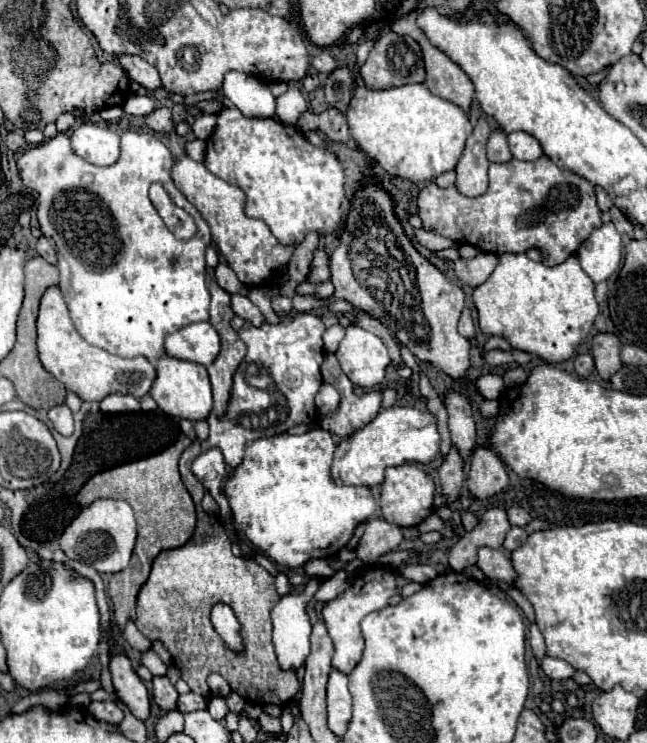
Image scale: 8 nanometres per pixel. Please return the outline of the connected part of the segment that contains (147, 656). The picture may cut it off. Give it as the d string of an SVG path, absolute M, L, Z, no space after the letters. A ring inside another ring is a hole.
M154 650L142 652L142 664L152 672L152 676L164 676L166 674L166 664L160 660L160 656Z

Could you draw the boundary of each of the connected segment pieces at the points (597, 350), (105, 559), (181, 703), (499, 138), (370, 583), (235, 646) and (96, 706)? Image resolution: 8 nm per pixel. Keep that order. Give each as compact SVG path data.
M600 332L592 338L592 356L598 374L608 380L622 366L620 362L620 340L616 334Z
M108 498L108 502L106 500L92 502L78 514L78 518L74 518L74 522L64 530L60 538L60 548L70 560L86 564L98 570L100 574L114 574L128 566L134 542L136 542L136 520L130 504L124 500L114 502L112 498Z
M190 692L190 694L184 694L184 696L178 698L178 710L184 712L184 714L194 712L194 710L204 710L204 708L208 708L208 706L206 706L206 700L200 694Z
M492 132L488 140L488 160L490 162L510 162L512 154L508 150L506 134L504 132Z
M374 564L372 570L366 568L362 570L354 582L350 584L350 588L346 588L340 596L336 596L334 600L326 602L322 608L322 618L324 624L328 628L328 634L334 642L334 658L332 658L332 666L344 674L350 674L352 668L360 662L362 658L362 650L364 650L364 638L360 632L360 622L366 614L370 614L372 610L382 610L388 606L388 600L392 598L392 594L396 594L398 588L398 572L386 566L378 566Z
M216 604L212 608L212 614L210 614L210 620L212 620L212 626L214 630L220 634L220 638L224 640L224 644L234 650L234 652L244 652L244 640L242 640L242 624L240 620L236 618L234 610L228 606L228 604Z
M92 702L88 706L88 712L108 724L118 724L124 718L124 712L114 702Z

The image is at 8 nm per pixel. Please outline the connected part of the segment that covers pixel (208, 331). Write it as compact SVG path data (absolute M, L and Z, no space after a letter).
M210 322L190 324L166 338L166 354L208 366L220 352L220 336Z

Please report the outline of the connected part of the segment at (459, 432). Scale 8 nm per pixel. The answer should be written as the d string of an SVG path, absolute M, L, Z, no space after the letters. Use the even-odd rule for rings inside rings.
M448 394L446 408L450 414L450 438L452 444L460 450L462 458L468 458L474 440L476 440L476 426L472 420L472 406L462 394Z

